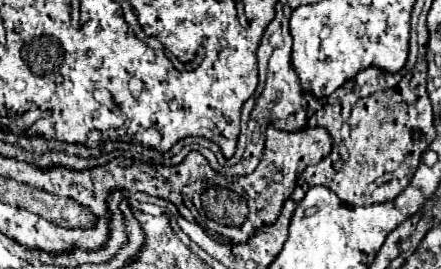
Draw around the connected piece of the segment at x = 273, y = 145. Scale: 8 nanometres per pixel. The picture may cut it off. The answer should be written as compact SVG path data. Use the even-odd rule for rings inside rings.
M270 125L266 131L266 149L262 155L262 165L278 167L278 171L294 169L294 173L300 177L308 165L322 161L330 153L330 149L332 149L332 139L330 139L326 129L306 127L306 129L296 131L296 133L284 133L284 131L278 131Z

